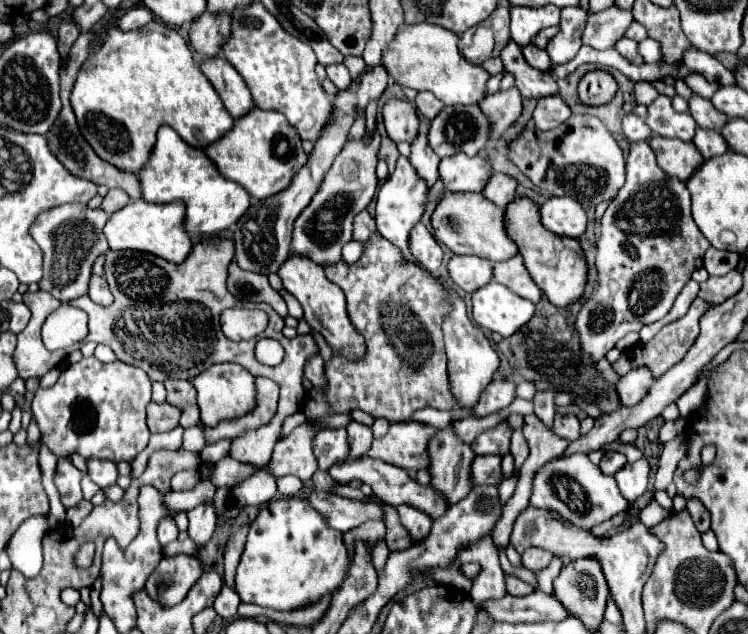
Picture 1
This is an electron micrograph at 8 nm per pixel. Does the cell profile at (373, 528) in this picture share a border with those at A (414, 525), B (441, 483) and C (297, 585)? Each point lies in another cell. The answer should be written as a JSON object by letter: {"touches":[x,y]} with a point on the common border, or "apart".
{"A":"apart","B":"apart","C":{"touches":[345,544]}}

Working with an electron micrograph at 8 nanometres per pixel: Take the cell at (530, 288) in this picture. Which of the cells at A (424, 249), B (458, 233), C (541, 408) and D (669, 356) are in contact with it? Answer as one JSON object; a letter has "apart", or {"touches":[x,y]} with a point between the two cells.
{"A":"apart","B":{"touches":[506,260]},"C":"apart","D":"apart"}

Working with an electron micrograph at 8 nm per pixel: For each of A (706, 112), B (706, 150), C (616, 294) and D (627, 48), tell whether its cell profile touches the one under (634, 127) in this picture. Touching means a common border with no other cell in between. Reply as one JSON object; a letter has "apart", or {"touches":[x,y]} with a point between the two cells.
{"A":"apart","B":"apart","C":{"touches":[639,140]},"D":"apart"}

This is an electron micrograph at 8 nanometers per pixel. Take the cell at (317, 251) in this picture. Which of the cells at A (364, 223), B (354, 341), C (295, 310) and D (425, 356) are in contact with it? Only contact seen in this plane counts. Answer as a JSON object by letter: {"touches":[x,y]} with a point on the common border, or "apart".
{"A":{"touches":[353,222]},"B":{"touches":[309,259]},"C":"apart","D":{"touches":[333,264]}}

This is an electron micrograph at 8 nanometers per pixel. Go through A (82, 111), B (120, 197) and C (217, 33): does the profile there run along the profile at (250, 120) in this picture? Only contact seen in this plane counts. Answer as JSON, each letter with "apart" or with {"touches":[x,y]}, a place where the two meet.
{"A":{"touches":[220,137]},"B":"apart","C":"apart"}

